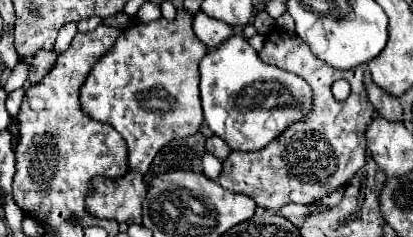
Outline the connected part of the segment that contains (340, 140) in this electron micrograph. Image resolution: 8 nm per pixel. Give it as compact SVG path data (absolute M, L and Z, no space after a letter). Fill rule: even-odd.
M283 29L267 33L265 47L259 51L259 57L269 65L301 75L313 87L315 111L309 119L293 123L263 151L231 151L223 161L223 173L217 181L229 191L253 197L257 205L267 211L279 211L287 203L315 203L343 187L367 161L365 131L375 117L375 109L367 99L363 83L365 71L363 67L349 71L329 67L311 53L299 35L289 35ZM337 79L347 79L351 83L351 95L345 101L337 101L331 93L331 83Z

